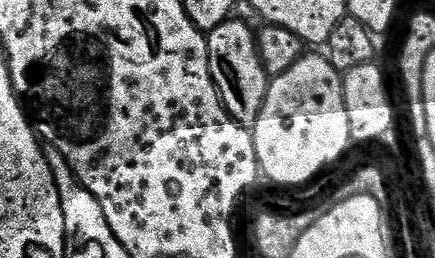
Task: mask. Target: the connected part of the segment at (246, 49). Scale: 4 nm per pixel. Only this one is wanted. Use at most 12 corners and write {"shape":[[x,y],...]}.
{"shape":[[253,28],[206,33],[209,74],[228,116],[254,126],[269,77]]}

